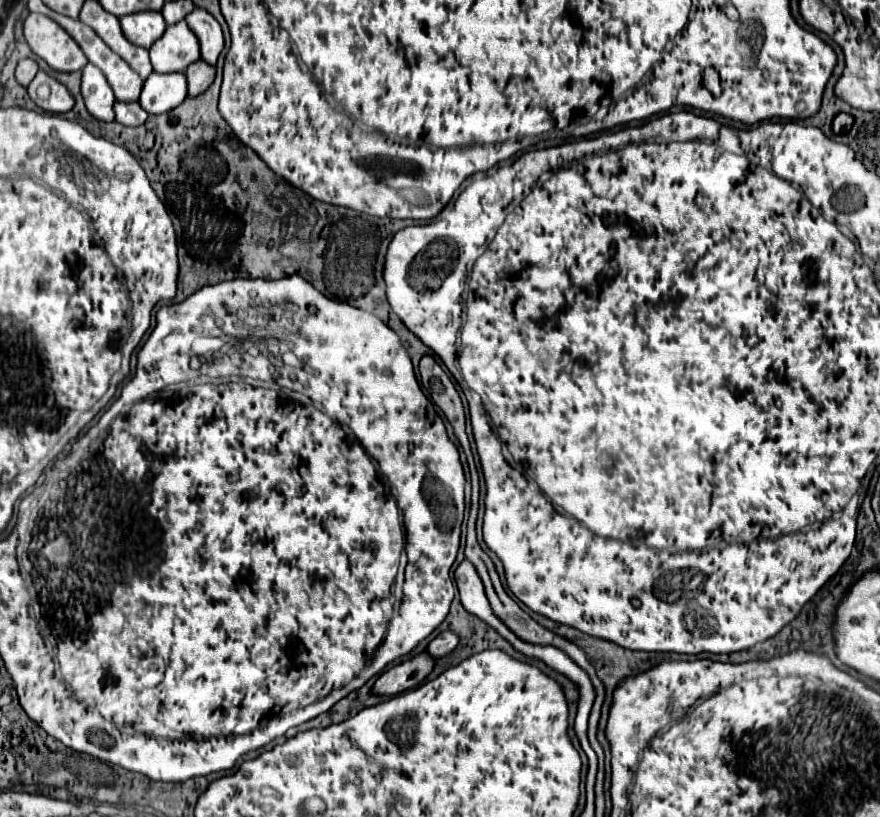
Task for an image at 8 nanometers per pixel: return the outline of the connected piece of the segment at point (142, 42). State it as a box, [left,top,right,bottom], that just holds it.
[120,12,166,48]

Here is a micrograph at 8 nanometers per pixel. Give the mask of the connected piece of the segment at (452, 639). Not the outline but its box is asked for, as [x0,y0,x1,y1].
[426,632,458,658]

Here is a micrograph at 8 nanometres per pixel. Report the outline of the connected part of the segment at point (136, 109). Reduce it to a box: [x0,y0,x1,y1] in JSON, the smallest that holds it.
[114,102,148,126]

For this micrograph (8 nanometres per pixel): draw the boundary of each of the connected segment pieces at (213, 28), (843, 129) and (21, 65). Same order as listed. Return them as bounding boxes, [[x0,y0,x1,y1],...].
[[186,8,224,66],[832,114,852,134],[16,60,38,86]]

